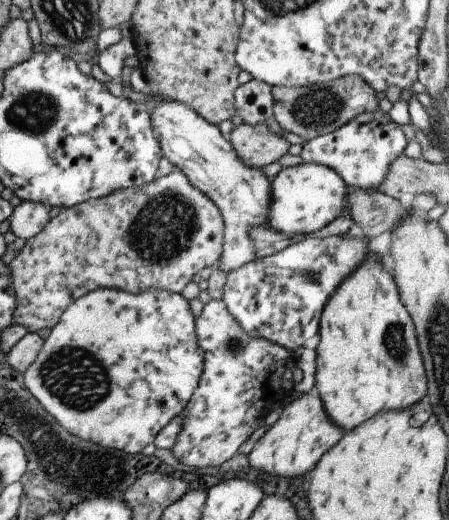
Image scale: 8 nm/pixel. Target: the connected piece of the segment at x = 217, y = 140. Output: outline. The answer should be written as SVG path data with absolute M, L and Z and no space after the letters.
M148 90L146 92L149 93L149 99L145 105L149 107L152 132L158 141L163 157L167 158L171 165L178 169L195 189L203 192L207 199L210 199L215 204L215 207L221 214L224 234L220 253L221 268L219 269L226 272L227 275L231 270L236 270L244 263L250 262L255 258L255 241L251 240L247 235L247 228L266 223L270 204L271 181L257 168L248 168L239 161L232 145L221 136L217 125L205 121L203 117L196 114L195 111L183 102L151 95L151 91Z

